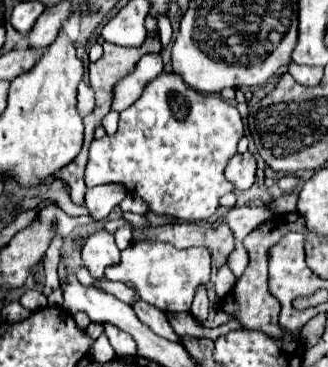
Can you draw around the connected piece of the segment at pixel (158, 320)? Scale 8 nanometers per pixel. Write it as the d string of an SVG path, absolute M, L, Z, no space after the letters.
M136 301L132 307L134 307L138 319L140 319L142 323L146 323L156 335L160 335L160 337L164 337L164 339L170 339L170 341L182 343L182 339L180 339L180 337L174 333L174 329L170 327L168 317L166 317L164 311L156 309L154 305L148 305L146 301Z

